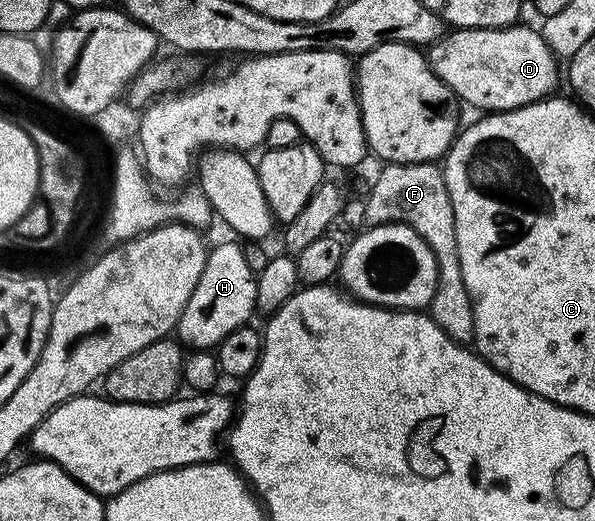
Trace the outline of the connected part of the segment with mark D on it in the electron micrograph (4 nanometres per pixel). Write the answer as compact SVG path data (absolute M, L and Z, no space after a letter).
M524 24L508 25L505 29L445 32L443 37L427 46L430 67L465 106L484 109L480 111L520 109L553 96L557 92L556 80L562 77L561 70L560 73L556 70L558 58L544 42L543 32Z

